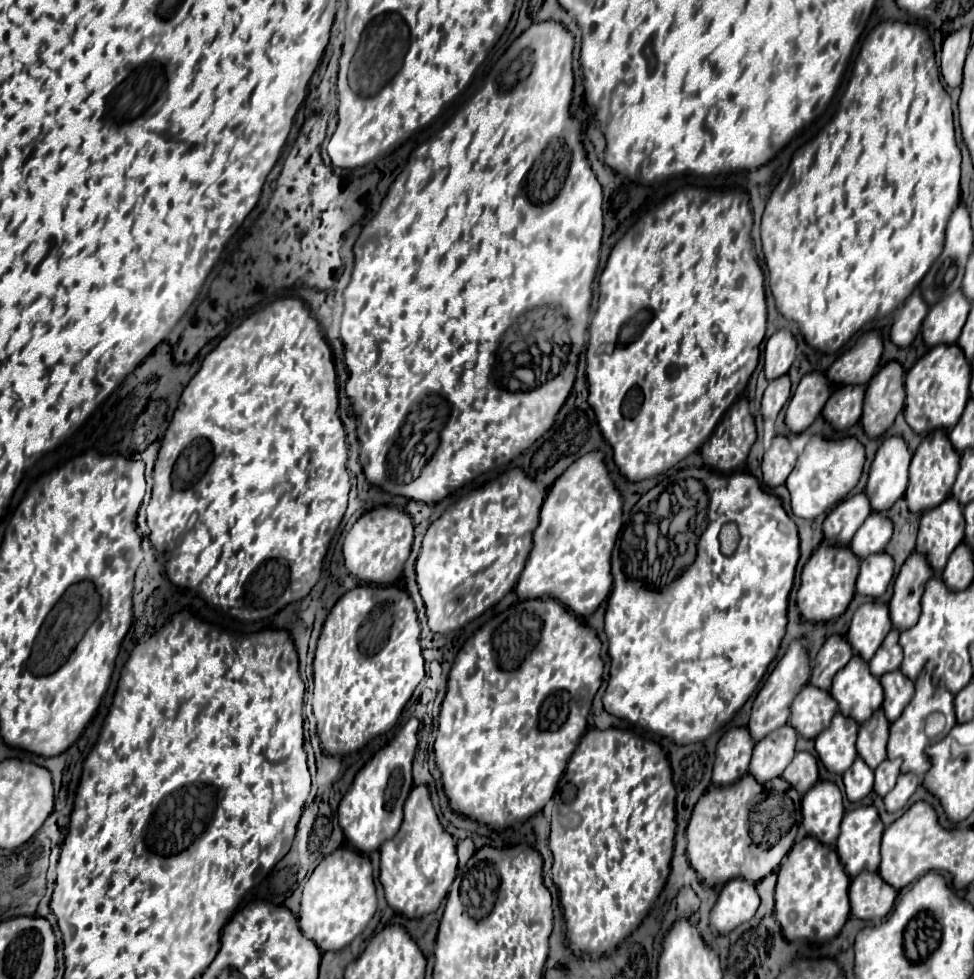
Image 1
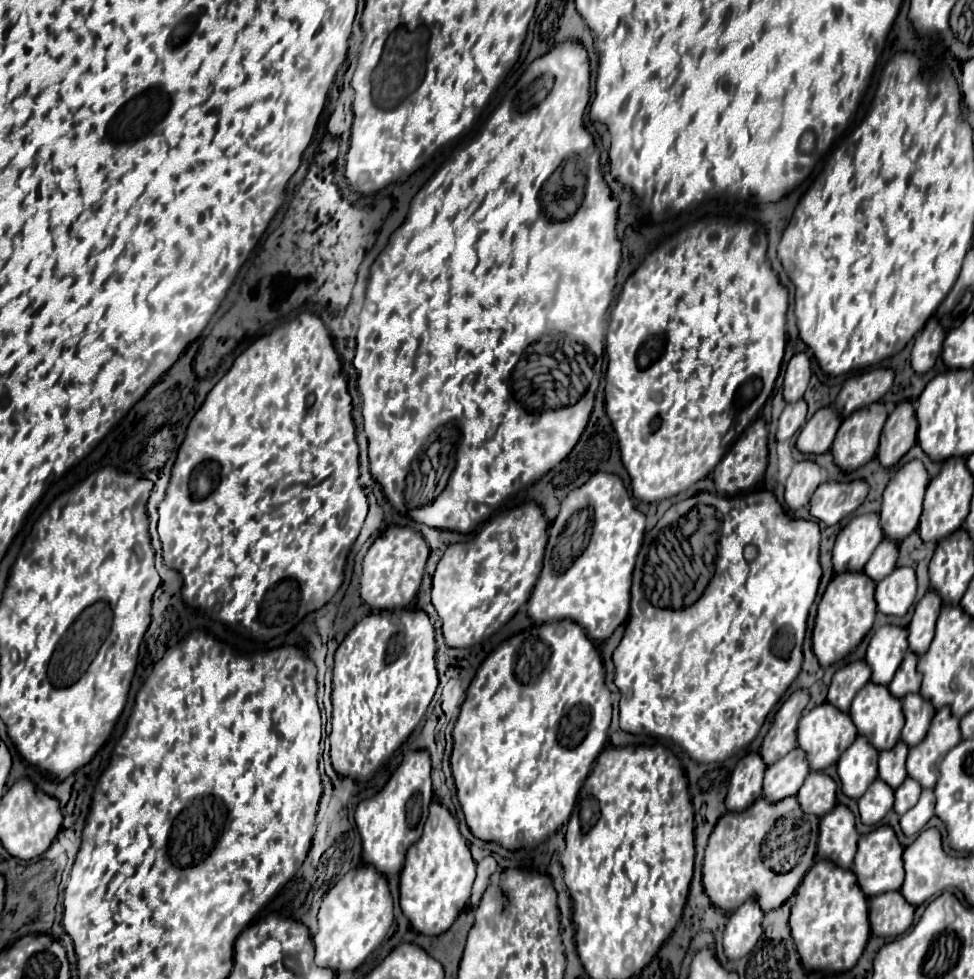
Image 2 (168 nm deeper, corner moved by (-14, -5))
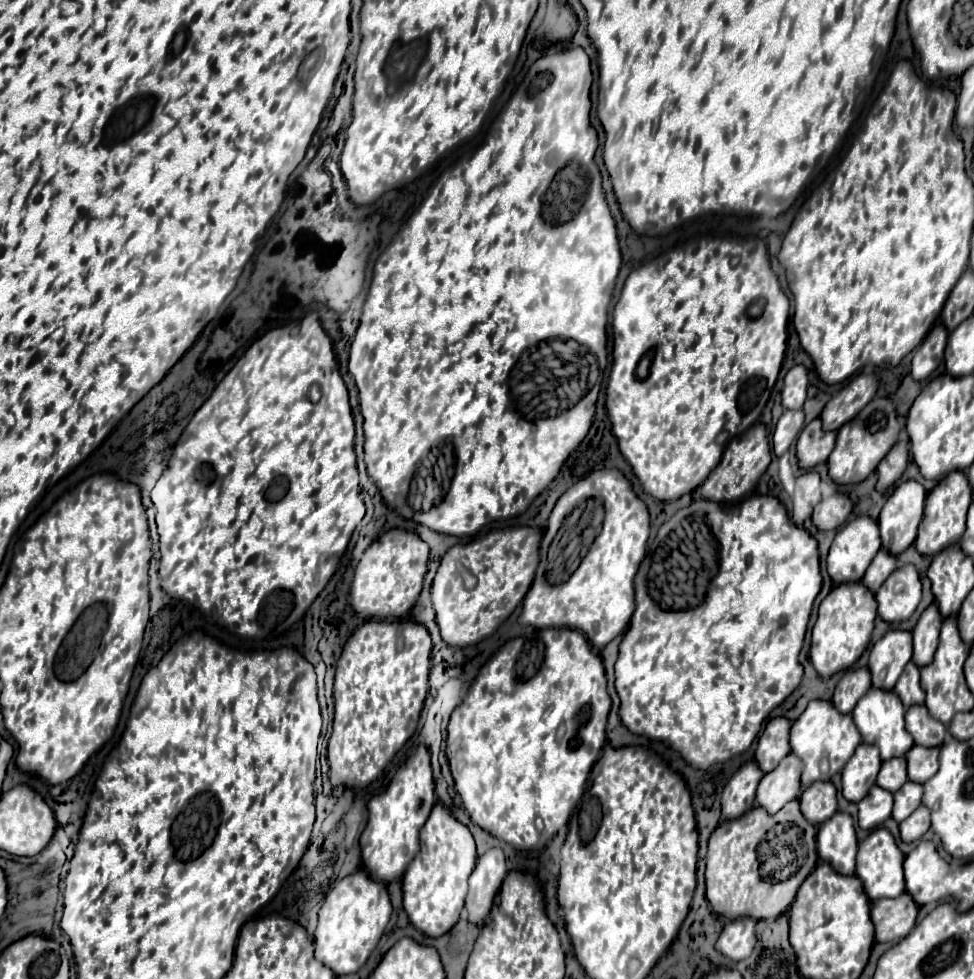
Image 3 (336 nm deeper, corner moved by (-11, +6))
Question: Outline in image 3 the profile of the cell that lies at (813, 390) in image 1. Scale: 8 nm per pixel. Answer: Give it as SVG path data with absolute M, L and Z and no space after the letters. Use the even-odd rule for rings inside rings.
M821 420L807 424L797 440L797 460L803 470L809 470L817 464L825 464L835 446L835 432L823 432Z

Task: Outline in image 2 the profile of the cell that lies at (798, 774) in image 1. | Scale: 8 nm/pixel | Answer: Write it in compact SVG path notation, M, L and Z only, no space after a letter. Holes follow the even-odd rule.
M810 771L796 797L802 811L822 817L836 805L834 793L836 793L836 783L826 773Z

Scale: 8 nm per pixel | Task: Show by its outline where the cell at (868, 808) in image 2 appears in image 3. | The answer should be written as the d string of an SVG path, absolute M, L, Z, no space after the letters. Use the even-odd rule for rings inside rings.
M873 786L869 796L859 802L859 828L867 832L879 828L891 816L891 808L893 808L893 794Z

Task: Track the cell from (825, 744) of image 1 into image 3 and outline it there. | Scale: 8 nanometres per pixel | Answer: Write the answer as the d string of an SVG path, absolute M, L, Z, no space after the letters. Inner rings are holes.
M861 744L849 764L843 770L843 796L849 802L861 802L871 786L877 780L877 774L881 770L881 756L877 748L869 744Z

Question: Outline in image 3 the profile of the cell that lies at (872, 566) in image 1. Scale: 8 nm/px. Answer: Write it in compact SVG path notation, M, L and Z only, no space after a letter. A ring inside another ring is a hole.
M915 566L895 570L875 594L879 602L879 616L887 622L909 620L921 602L921 582Z

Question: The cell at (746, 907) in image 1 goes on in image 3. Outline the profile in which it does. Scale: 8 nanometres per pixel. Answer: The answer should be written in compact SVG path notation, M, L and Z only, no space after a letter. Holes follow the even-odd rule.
M741 918L725 924L715 948L733 962L741 962L751 956L755 946L755 922Z

